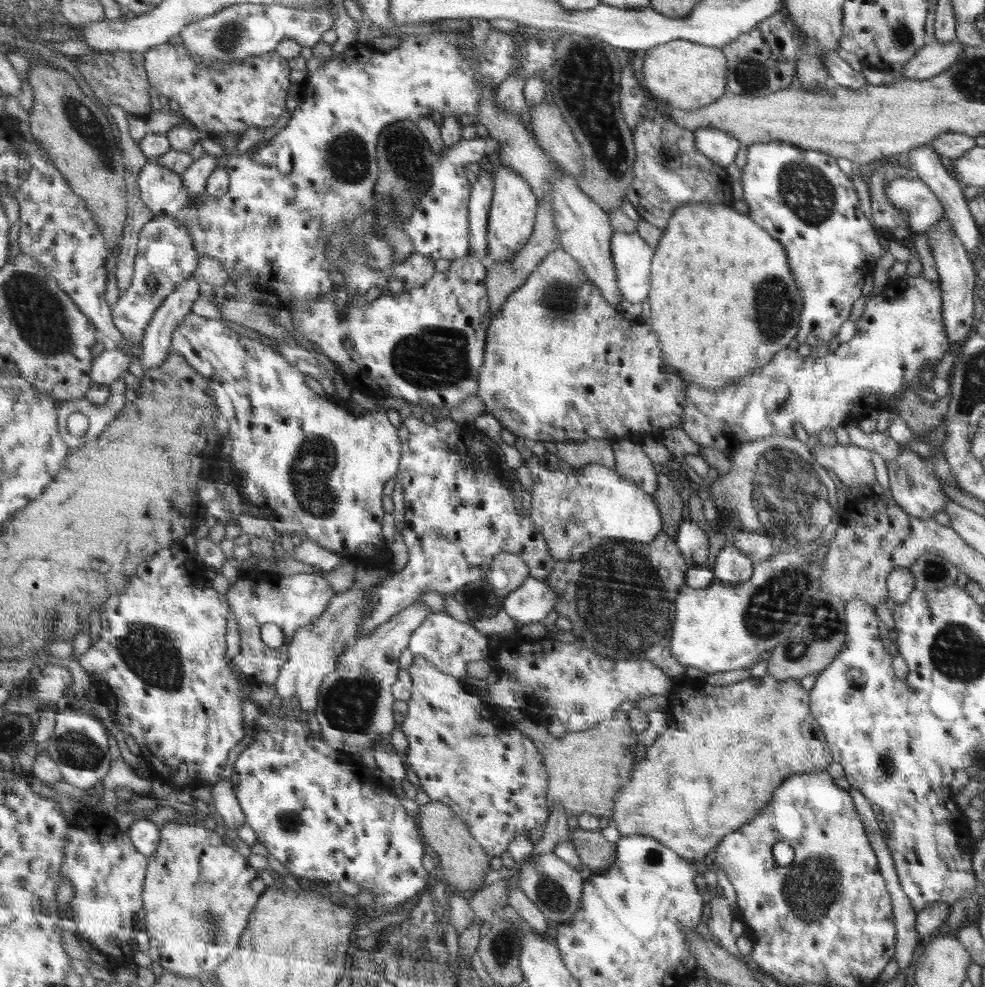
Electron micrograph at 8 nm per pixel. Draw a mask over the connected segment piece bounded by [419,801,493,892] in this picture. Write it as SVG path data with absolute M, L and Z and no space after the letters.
M430 801L420 806L419 824L422 838L428 844L437 864L444 874L443 880L456 890L480 890L488 884L493 877L490 870L490 856L482 849L477 839L469 831L469 825L465 823L457 813L448 805L438 801Z

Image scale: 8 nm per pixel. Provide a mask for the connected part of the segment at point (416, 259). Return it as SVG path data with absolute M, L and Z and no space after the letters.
M418 253L408 256L402 264L393 266L391 272L388 284L390 292L400 294L412 290L411 288L424 286L435 274L435 262Z

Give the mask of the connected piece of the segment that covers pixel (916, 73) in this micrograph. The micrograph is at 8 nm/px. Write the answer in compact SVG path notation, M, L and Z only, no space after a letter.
M930 40L903 66L902 76L897 80L926 80L932 78L954 63L960 62L963 50L964 44L958 40L945 44Z

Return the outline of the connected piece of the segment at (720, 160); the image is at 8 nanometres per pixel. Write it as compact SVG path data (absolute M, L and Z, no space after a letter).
M708 127L696 129L693 133L695 147L712 162L722 167L736 162L737 152L742 146L737 137L722 129Z

